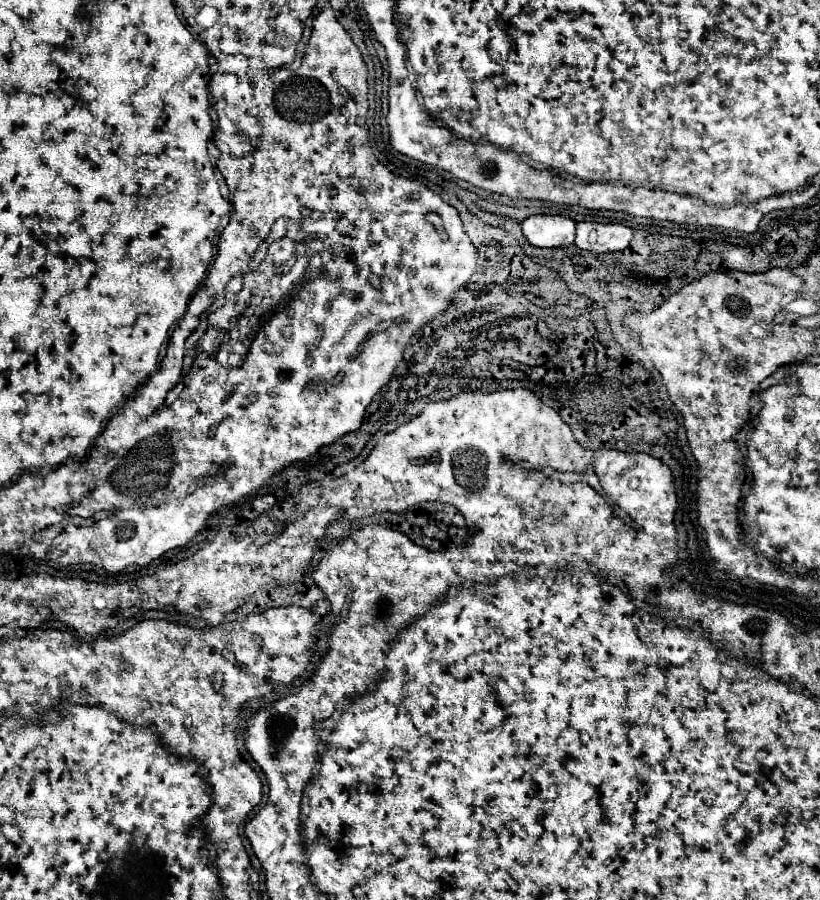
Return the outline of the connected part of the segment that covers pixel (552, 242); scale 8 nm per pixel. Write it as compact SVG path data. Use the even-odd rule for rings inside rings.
M531 216L521 224L523 236L537 248L571 246L575 240L575 222L567 216Z

